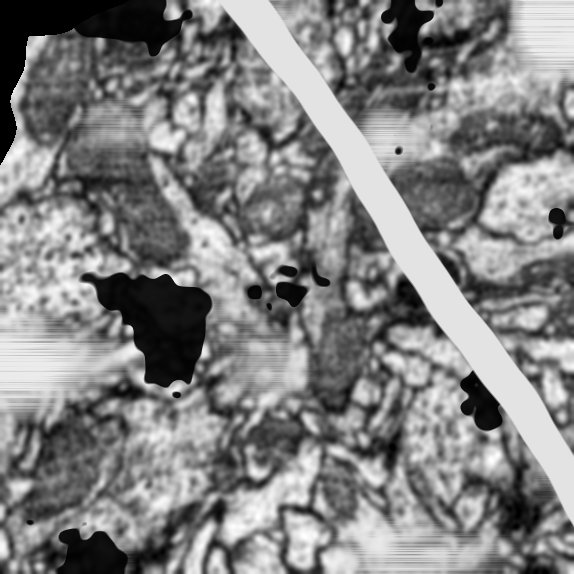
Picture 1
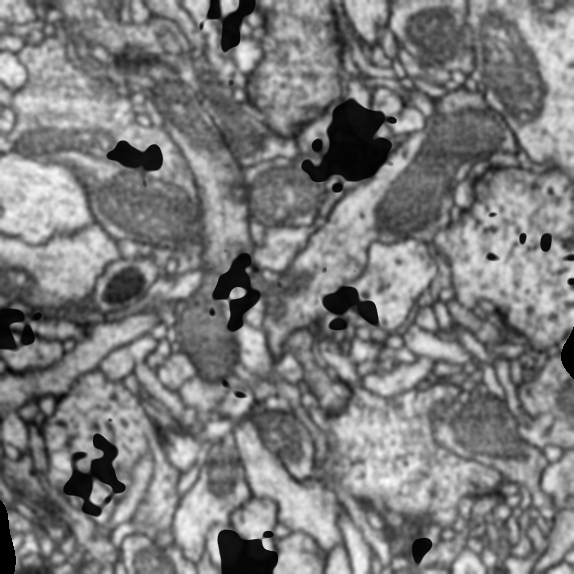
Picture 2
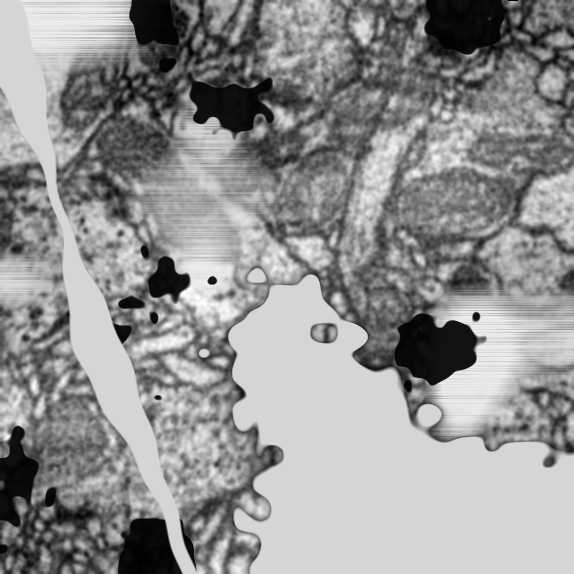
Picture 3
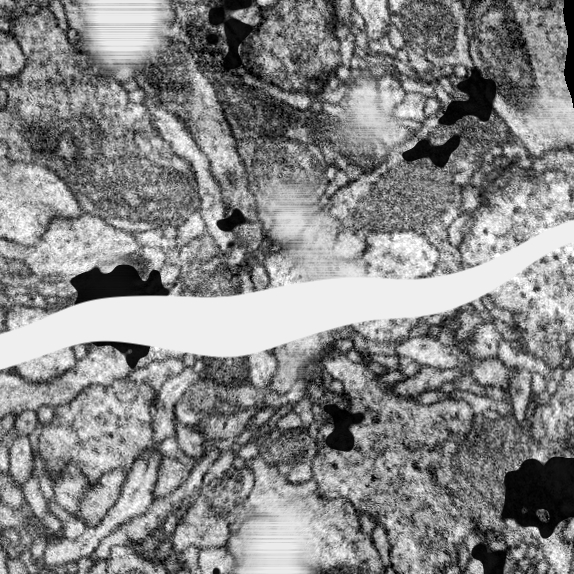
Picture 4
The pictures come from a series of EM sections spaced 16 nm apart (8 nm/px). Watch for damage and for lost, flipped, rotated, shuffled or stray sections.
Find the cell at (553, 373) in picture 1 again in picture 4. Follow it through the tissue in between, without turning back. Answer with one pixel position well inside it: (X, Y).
(21, 456)

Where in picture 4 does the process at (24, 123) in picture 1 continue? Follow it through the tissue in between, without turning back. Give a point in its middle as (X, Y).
(539, 52)

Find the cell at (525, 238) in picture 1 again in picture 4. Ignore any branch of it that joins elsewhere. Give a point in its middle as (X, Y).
(25, 197)

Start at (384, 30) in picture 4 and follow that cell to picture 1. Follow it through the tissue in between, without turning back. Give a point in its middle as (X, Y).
(209, 4)

